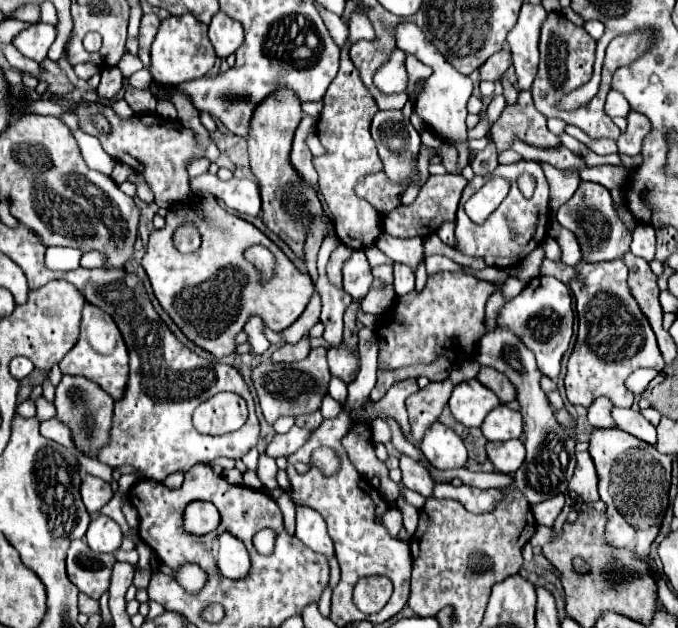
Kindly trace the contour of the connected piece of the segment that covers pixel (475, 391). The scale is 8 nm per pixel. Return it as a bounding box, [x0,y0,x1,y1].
[449,379,501,427]

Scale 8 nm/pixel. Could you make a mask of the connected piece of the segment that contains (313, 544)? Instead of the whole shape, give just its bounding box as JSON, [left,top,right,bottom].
[295,505,335,557]

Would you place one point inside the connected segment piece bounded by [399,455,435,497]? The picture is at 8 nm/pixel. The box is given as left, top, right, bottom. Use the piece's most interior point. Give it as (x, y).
(415, 476)

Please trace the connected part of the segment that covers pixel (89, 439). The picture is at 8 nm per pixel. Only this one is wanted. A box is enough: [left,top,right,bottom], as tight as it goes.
[55,375,113,457]

